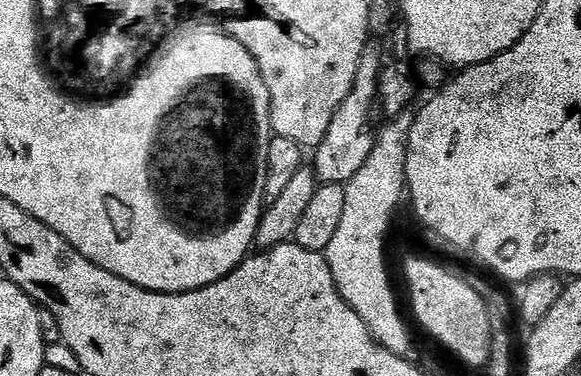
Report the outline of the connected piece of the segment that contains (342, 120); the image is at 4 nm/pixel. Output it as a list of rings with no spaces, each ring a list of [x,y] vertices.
[[[372,49],[364,50],[361,61],[357,65],[357,77],[353,81],[353,89],[349,89],[349,97],[341,101],[341,105],[333,113],[333,121],[329,121],[329,129],[325,137],[314,148],[313,166],[316,179],[323,183],[341,183],[346,185],[365,165],[369,153],[375,144],[377,123],[375,127],[375,113],[377,115],[378,81],[381,70],[379,55]]]

